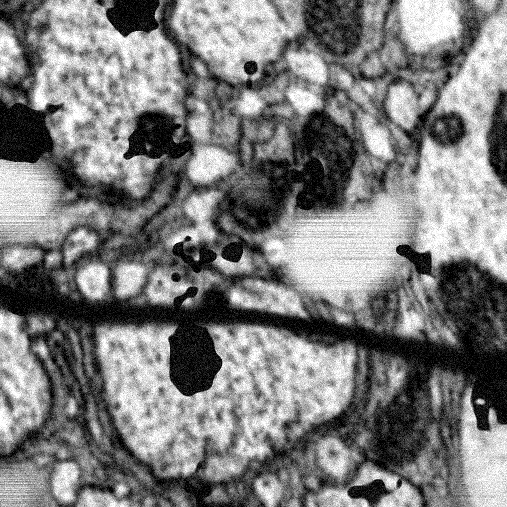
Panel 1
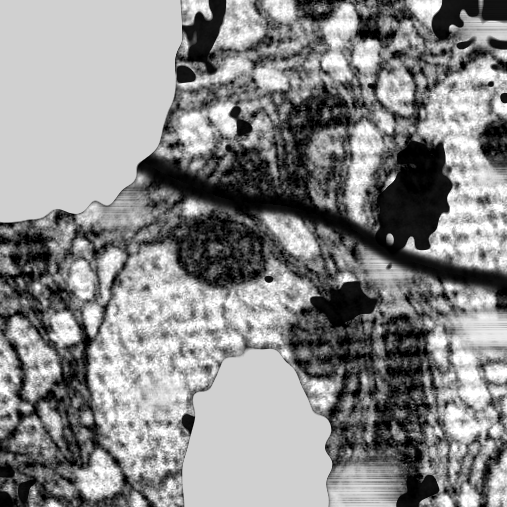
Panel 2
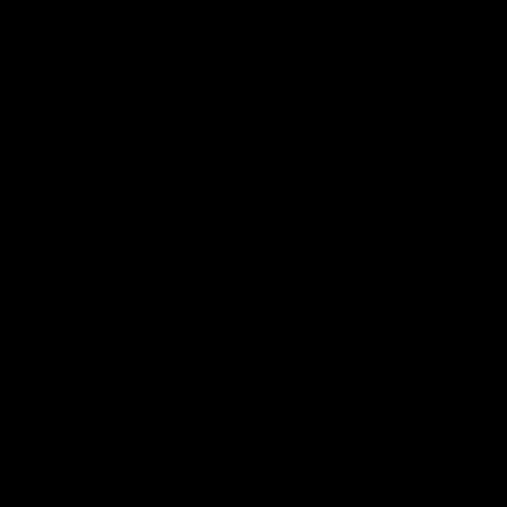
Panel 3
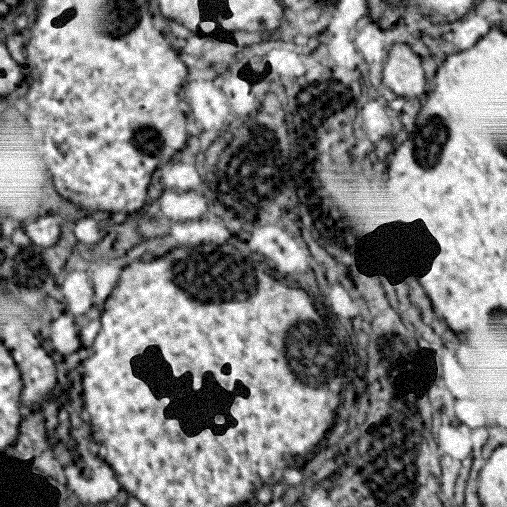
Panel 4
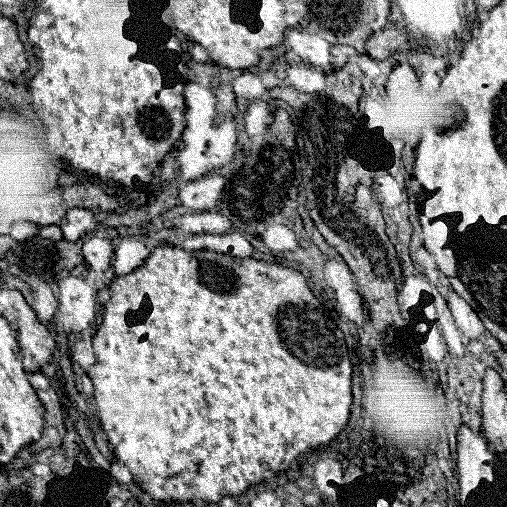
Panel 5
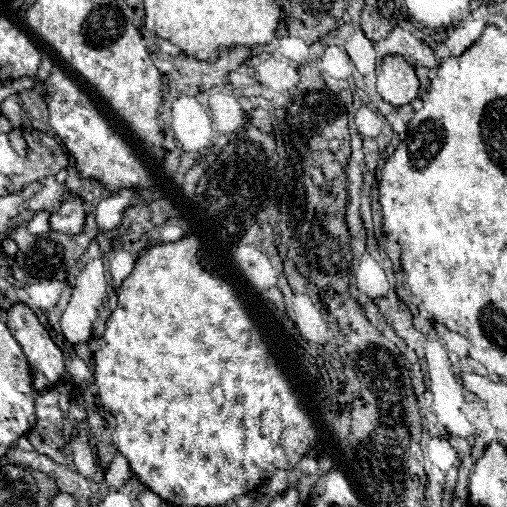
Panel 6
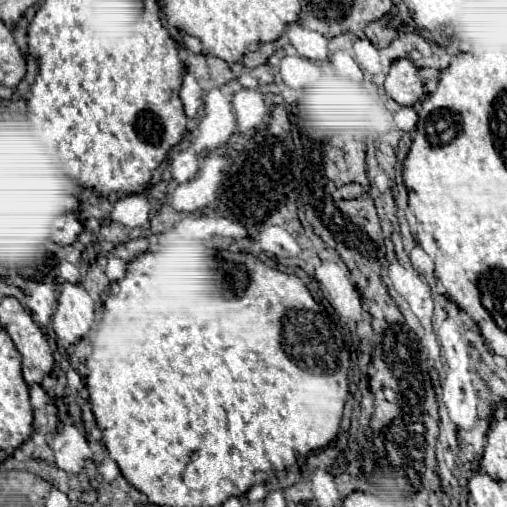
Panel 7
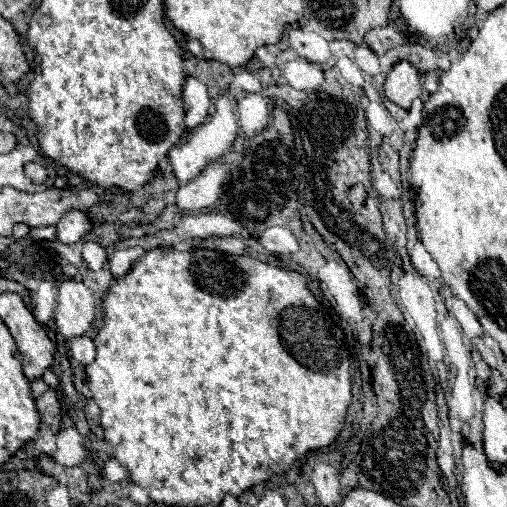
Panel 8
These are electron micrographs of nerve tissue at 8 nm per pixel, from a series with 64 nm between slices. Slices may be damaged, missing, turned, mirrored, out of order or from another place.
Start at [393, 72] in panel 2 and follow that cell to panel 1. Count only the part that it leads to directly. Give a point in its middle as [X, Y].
[401, 104]

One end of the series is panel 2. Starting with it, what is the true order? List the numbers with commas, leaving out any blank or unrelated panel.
2, 4, 6, 7, 8, 5, 1

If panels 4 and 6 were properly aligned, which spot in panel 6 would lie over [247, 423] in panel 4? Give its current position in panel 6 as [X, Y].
[267, 407]

